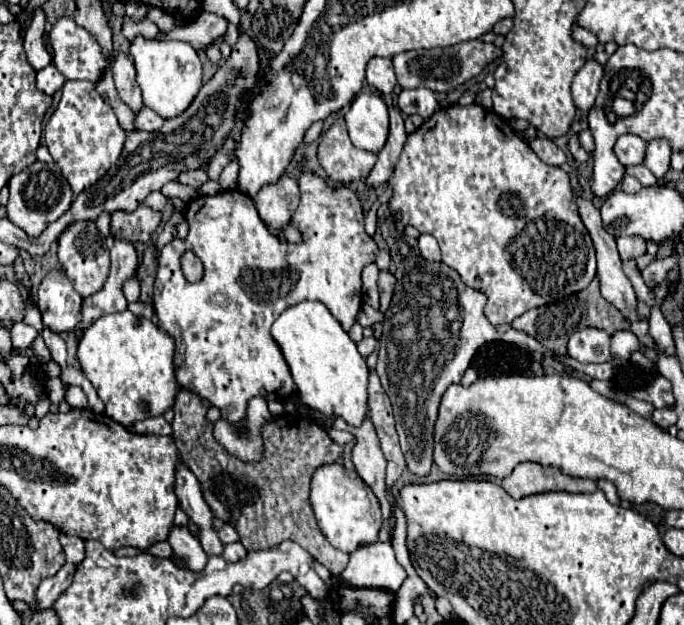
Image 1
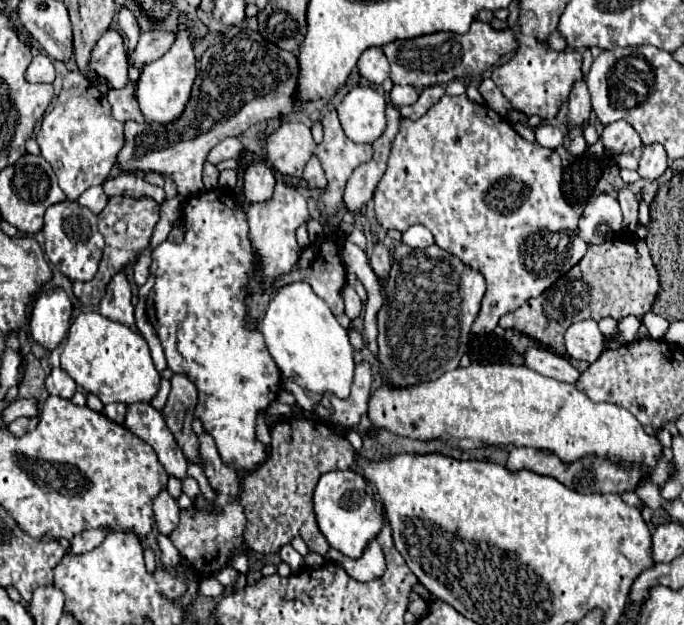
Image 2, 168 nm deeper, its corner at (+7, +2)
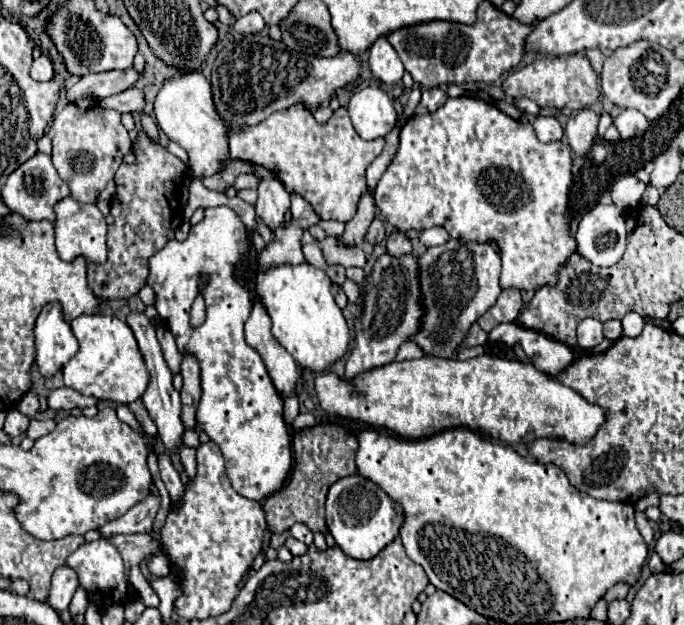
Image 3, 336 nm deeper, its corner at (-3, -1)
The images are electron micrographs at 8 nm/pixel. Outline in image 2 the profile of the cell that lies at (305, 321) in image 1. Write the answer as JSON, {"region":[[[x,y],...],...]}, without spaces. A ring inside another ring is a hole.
{"region":[[[292,283],[278,289],[264,319],[258,323],[258,329],[286,379],[292,379],[302,389],[316,395],[334,393],[338,399],[346,399],[350,395],[356,361],[354,349],[348,341],[348,331],[340,327],[330,307],[308,283]]]}

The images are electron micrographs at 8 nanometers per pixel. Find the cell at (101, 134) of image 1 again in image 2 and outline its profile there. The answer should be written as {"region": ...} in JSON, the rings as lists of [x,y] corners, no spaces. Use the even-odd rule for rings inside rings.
{"region":[[[70,71],[62,81],[62,91],[54,109],[44,117],[36,141],[42,157],[52,165],[60,189],[70,201],[76,201],[88,187],[102,185],[116,163],[116,155],[124,145],[122,123],[112,117],[108,99],[90,85],[80,71]]]}

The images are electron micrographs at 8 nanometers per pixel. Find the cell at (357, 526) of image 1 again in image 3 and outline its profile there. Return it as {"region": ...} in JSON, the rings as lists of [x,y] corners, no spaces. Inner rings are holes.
{"region":[[[360,474],[340,478],[330,486],[326,498],[326,524],[334,536],[338,548],[356,560],[370,560],[382,548],[386,548],[396,536],[404,522],[404,510],[398,502],[376,486],[372,480],[362,478]]]}

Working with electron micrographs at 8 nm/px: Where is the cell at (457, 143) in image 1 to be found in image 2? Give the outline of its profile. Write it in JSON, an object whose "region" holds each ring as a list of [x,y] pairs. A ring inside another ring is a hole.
{"region":[[[444,95],[418,121],[402,119],[388,169],[374,193],[376,217],[386,231],[398,229],[404,233],[414,223],[428,227],[440,249],[456,255],[464,265],[484,275],[488,289],[472,325],[474,335],[484,335],[494,331],[502,315],[514,313],[528,299],[542,295],[586,255],[586,243],[578,233],[572,235],[562,249],[554,243],[556,233],[574,233],[580,219],[562,197],[560,183],[562,163],[556,151],[524,141],[494,109],[470,101],[466,95]]]}

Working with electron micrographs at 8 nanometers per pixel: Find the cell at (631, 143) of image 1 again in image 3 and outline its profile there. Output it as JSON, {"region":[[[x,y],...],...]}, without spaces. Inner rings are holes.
{"region":[[[626,108],[626,110],[620,110],[620,114],[614,118],[614,126],[618,128],[620,138],[628,140],[628,138],[644,134],[648,130],[650,122],[648,122],[648,118],[642,112]]]}

